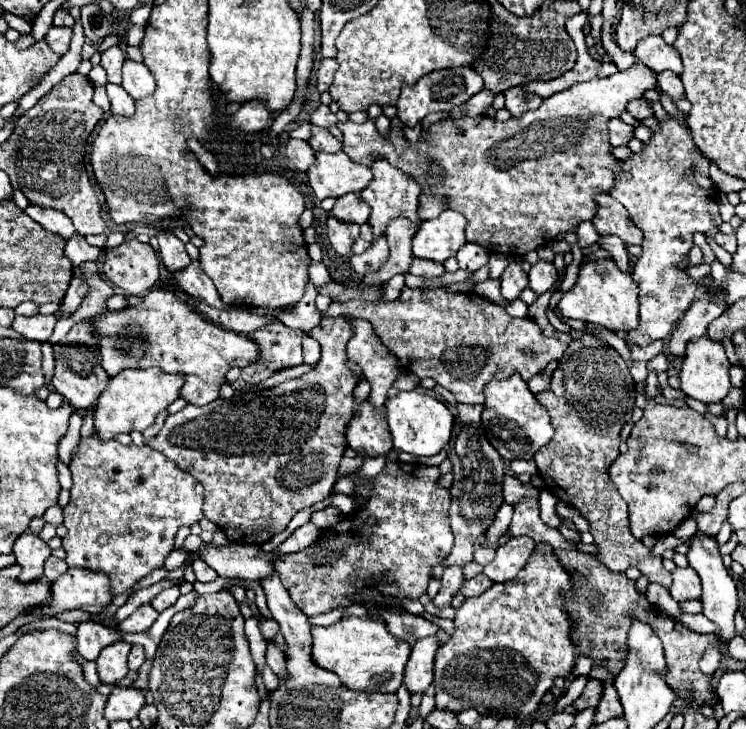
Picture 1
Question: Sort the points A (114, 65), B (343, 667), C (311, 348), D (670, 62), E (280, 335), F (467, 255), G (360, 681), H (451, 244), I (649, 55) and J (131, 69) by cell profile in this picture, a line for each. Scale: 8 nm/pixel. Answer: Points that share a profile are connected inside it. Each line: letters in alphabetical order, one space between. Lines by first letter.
A
B G
C
D I
E
F
H
J

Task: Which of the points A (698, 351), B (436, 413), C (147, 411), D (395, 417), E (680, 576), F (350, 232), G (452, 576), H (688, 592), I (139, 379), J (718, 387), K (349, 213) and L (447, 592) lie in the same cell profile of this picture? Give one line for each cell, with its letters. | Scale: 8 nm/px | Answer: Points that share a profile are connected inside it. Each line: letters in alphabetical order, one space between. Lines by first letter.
A J
B D
C I
E H
F
G L
K

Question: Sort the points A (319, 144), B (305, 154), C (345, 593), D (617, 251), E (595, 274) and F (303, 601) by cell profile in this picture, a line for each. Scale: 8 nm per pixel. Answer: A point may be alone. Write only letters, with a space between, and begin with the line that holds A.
A
B
C F
D
E

